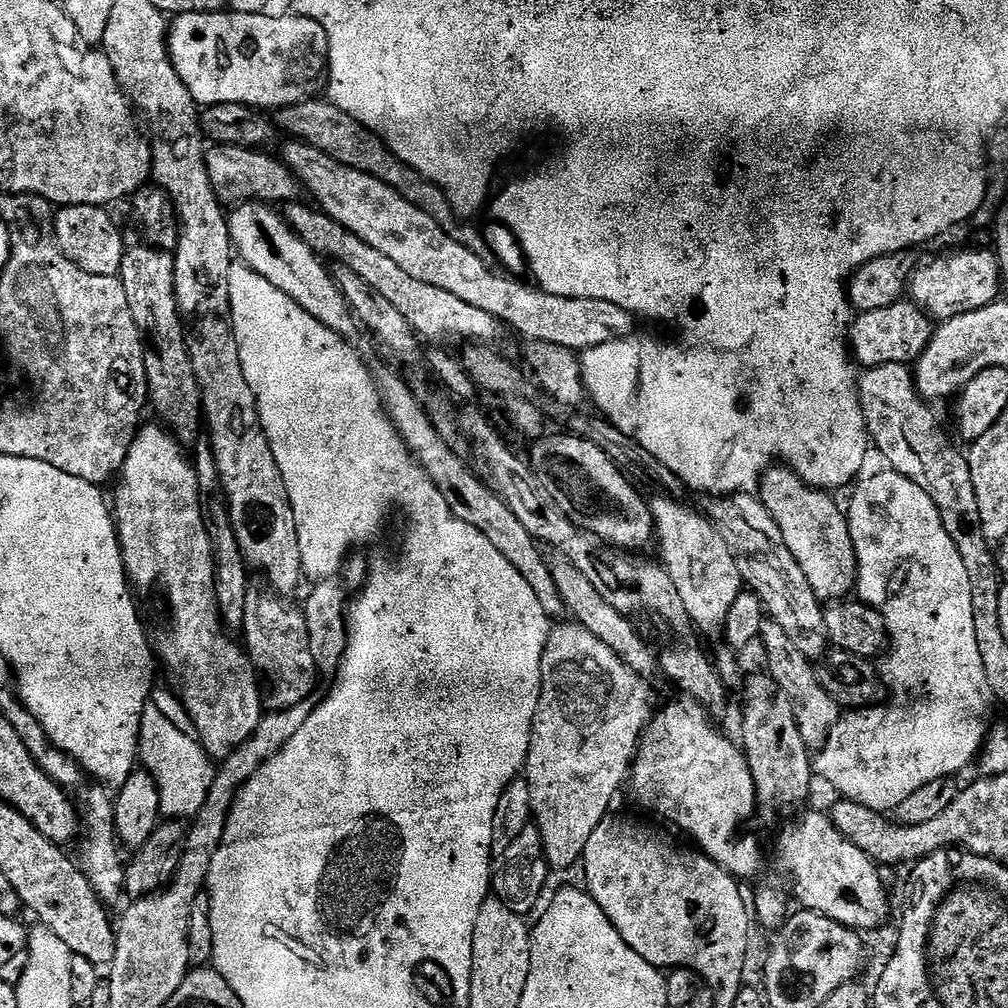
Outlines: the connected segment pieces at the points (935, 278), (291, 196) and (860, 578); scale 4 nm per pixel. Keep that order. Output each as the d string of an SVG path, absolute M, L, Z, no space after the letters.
M995 251L988 252L952 252L949 256L940 256L929 264L915 269L910 281L910 300L916 307L928 313L933 321L943 322L982 310L1001 299L1000 263Z
M238 145L212 146L207 149L204 161L210 174L210 182L216 197L228 206L249 202L271 202L287 206L299 201L302 196L300 181L281 159L267 156L267 151L240 148Z
M891 470L860 482L852 501L846 504L858 562L855 591L863 603L882 613L888 627L890 647L883 657L884 664L879 665L888 697L870 708L853 708L841 715L828 741L815 753L814 772L843 799L888 814L926 782L955 777L979 754L992 724L995 696L982 666L982 654L978 654L970 578L958 546L942 526L938 506L922 486L914 486L910 478Z

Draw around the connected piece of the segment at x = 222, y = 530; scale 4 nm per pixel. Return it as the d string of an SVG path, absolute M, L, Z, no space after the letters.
M200 442L195 445L194 463L196 465L196 477L200 487L200 505L202 506L202 518L206 522L206 534L210 536L210 546L214 554L214 582L216 583L216 597L220 614L224 618L224 627L228 630L243 629L244 615L246 614L246 598L250 587L250 569L244 563L244 555L238 546L238 538L234 535L234 526L230 522L230 510L228 498L224 495L222 478L218 472L218 462L214 456L211 443Z

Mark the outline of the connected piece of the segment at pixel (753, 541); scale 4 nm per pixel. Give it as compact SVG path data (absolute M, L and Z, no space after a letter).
M747 492L717 496L707 502L706 515L734 554L741 581L755 592L770 619L786 630L794 646L798 646L809 660L819 661L830 648L822 601L814 594L810 582L806 582L802 566L794 562L794 554L790 554L790 549L786 547L778 522L770 518L770 510L766 510L759 495Z

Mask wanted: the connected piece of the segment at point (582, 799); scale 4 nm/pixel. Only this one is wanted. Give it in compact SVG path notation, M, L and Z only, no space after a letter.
M569 622L569 624L560 624L551 629L546 642L546 650L542 654L542 682L540 683L540 701L538 710L534 714L532 723L532 737L530 738L530 750L528 751L528 763L526 765L526 779L528 789L530 790L530 807L532 807L532 820L536 829L541 834L542 846L544 847L544 857L548 862L549 869L560 870L556 868L568 868L572 863L579 861L586 850L586 842L590 842L590 834L602 822L605 816L609 815L612 799L616 796L616 791L620 787L625 787L626 781L630 776L632 762L636 758L636 749L640 743L641 735L648 727L649 720L654 715L652 708L652 692L648 689L649 681L645 677L639 676L634 672L601 639L596 638L590 630L583 628L580 624Z

